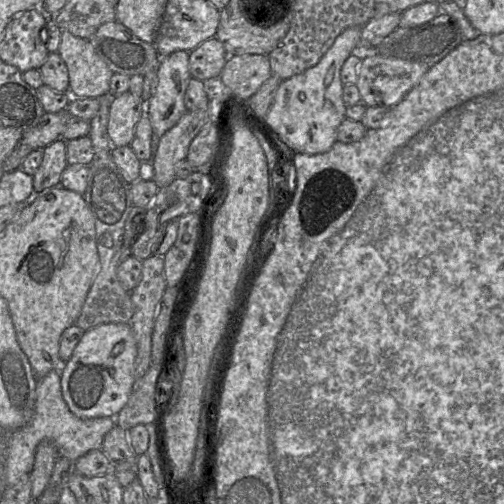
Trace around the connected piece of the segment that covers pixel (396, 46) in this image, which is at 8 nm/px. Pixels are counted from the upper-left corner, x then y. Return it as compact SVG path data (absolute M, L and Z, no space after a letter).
M440 13L435 18L415 27L398 27L383 38L375 47L356 52L376 53L384 57L394 57L411 62L435 65L463 42L461 27L457 20Z

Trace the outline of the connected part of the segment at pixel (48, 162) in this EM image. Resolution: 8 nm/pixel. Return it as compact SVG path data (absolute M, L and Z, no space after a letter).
M59 138L42 149L43 159L33 175L35 194L60 185L62 172L68 166L66 141Z

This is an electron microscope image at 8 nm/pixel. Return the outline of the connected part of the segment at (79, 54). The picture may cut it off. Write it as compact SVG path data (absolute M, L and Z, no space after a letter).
M61 30L58 53L68 69L69 94L75 98L99 98L109 93L110 79L114 74L99 56L89 40L77 37L66 30Z

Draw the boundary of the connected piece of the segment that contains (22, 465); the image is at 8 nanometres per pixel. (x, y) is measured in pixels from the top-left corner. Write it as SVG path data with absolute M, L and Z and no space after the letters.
M52 370L36 383L36 402L34 415L30 422L15 431L5 431L5 487L12 487L21 477L31 473L37 445L44 439L52 440L58 449L58 458L64 457L71 461L94 449L101 449L104 436L114 427L110 417L82 419L75 416L68 408L62 396L61 376Z

